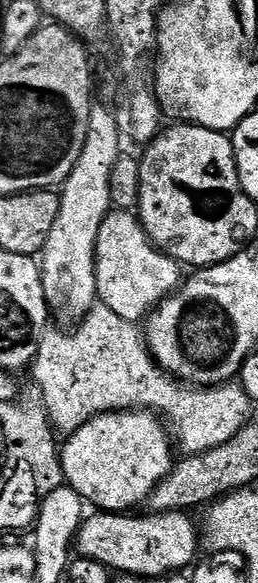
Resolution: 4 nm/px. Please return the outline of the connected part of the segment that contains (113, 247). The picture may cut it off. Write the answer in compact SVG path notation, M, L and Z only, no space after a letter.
M110 210L95 245L95 281L100 306L119 313L128 323L140 324L164 299L183 282L182 264L163 255L141 228L140 218L133 211Z

